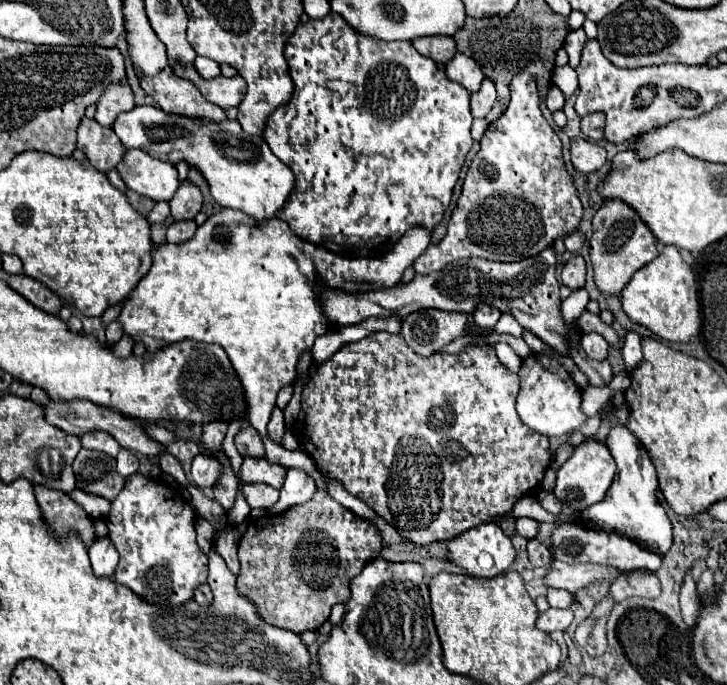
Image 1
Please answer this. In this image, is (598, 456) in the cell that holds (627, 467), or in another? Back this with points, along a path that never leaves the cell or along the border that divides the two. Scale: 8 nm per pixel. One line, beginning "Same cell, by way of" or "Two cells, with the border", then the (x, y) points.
Two cells, with the border (581, 513), (586, 508), (592, 507), (596, 502), (603, 500), (606, 492), (611, 488), (612, 482), (615, 480), (617, 466), (604, 442)

